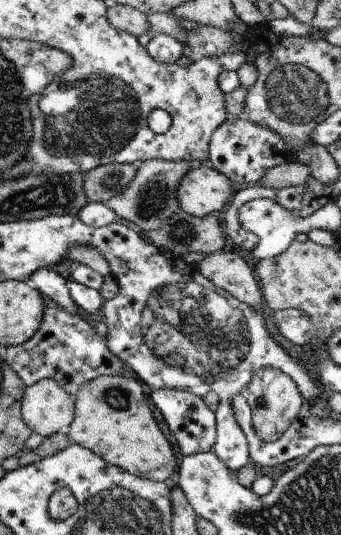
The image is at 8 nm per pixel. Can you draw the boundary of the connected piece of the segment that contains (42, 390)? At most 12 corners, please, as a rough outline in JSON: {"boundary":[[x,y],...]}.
{"boundary":[[55,379],[26,386],[21,413],[45,437],[73,423],[76,397]]}

